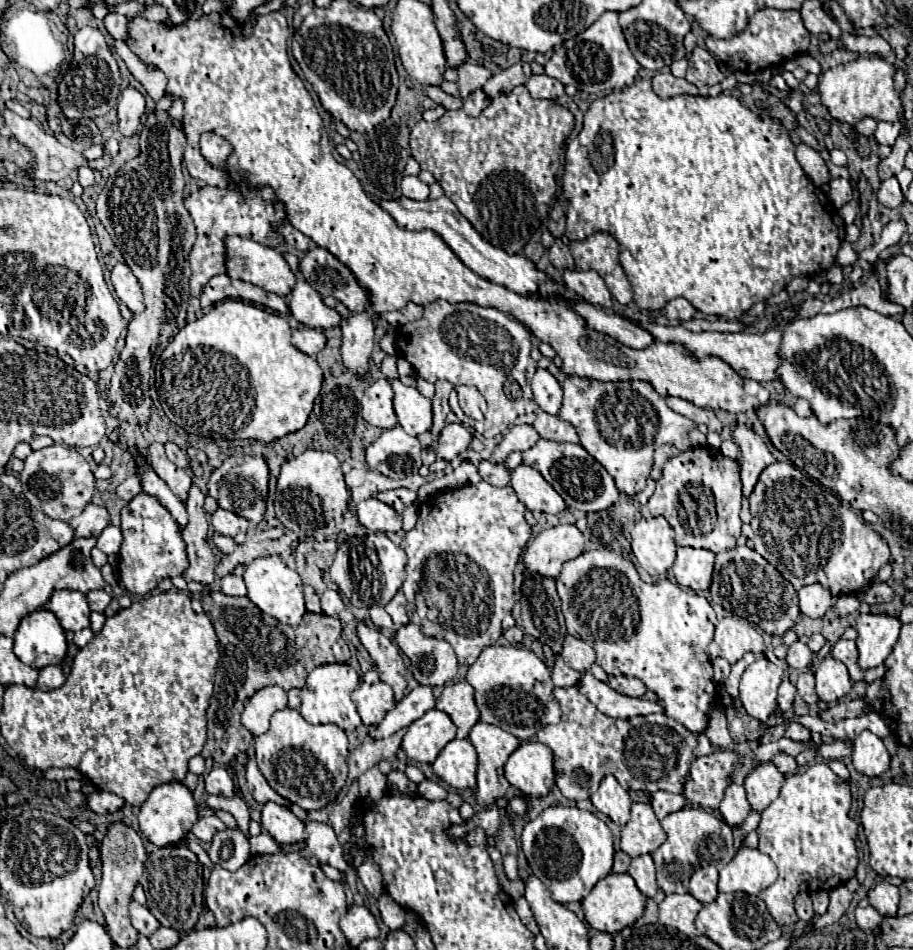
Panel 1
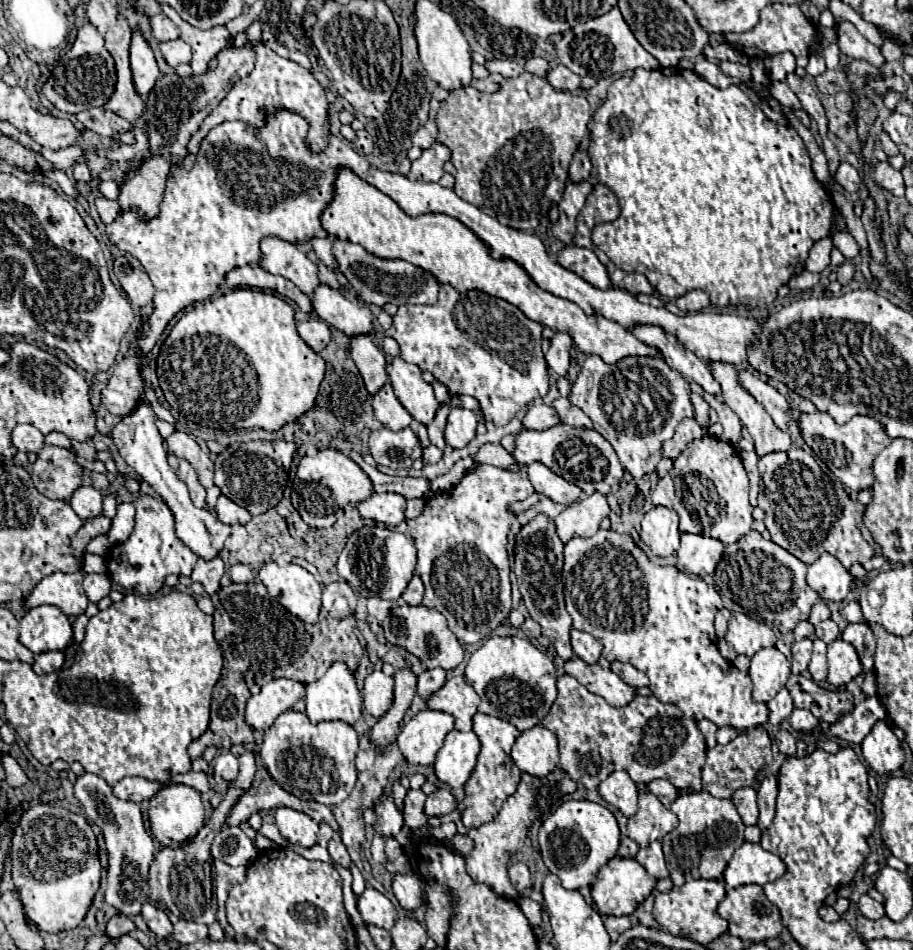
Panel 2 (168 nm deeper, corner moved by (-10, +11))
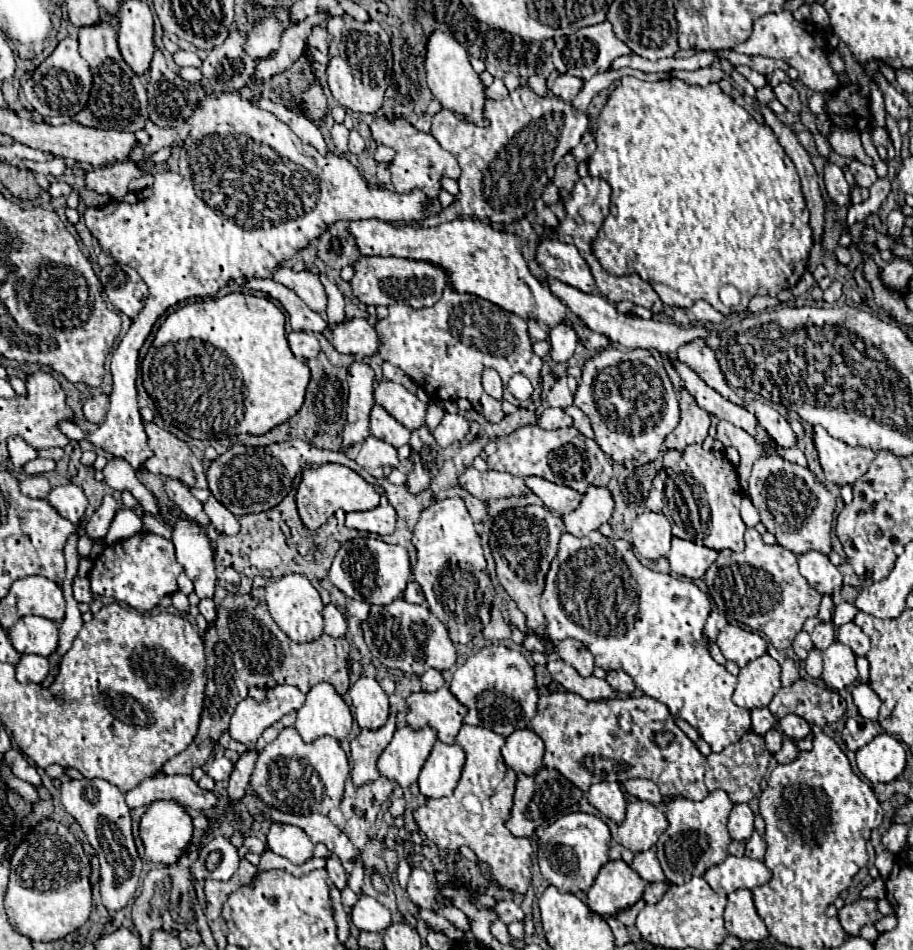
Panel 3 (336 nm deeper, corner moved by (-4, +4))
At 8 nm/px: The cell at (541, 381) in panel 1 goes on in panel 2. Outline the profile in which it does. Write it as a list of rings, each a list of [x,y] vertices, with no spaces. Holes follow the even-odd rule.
[[[556,332],[552,338],[552,346],[546,352],[546,362],[552,372],[566,376],[566,370],[570,366],[570,348],[574,346],[574,340],[566,332]]]

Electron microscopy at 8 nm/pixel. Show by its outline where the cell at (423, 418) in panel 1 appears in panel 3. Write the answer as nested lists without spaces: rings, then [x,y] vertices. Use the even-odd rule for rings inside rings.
[[[378,381],[374,389],[374,401],[382,405],[396,421],[400,421],[410,431],[424,425],[426,403],[422,403],[400,383]]]

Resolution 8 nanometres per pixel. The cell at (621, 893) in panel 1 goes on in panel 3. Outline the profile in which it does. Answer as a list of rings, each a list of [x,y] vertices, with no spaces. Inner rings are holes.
[[[608,861],[588,891],[588,907],[606,917],[642,899],[646,881],[624,861]]]

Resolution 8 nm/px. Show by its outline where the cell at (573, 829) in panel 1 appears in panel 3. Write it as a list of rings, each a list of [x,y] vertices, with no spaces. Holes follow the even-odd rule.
[[[568,813],[556,819],[552,825],[544,829],[544,835],[538,841],[538,861],[540,871],[560,893],[578,893],[588,891],[600,871],[600,867],[608,861],[608,825],[590,813]]]

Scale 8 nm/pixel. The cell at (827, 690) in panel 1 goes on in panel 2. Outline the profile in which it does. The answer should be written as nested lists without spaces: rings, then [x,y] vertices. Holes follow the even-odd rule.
[[[842,638],[832,642],[828,646],[828,682],[832,686],[846,686],[858,674],[862,674],[862,664],[854,646]]]

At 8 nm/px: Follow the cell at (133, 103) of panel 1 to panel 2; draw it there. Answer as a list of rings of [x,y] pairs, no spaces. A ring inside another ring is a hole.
[[[134,30],[132,32],[132,44],[130,44],[130,64],[132,64],[132,74],[134,74],[134,84],[138,94],[148,94],[152,86],[156,84],[160,70],[154,58],[152,48],[146,44],[144,36]]]

